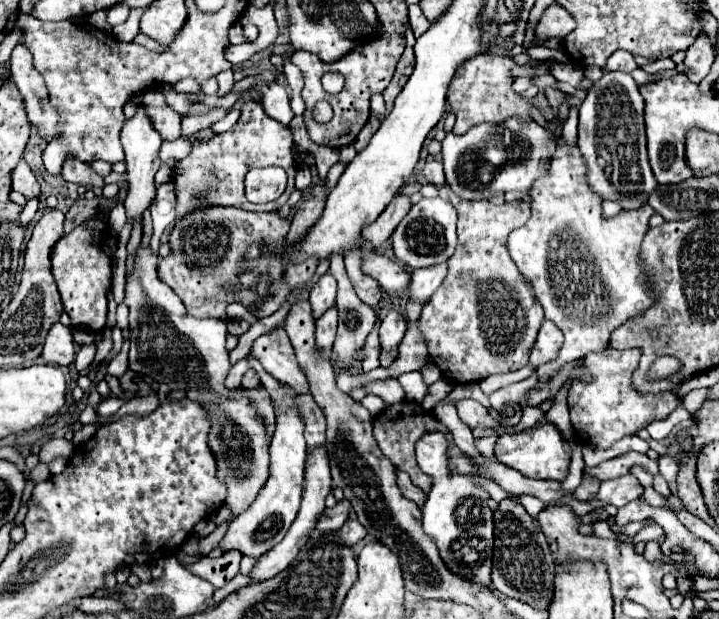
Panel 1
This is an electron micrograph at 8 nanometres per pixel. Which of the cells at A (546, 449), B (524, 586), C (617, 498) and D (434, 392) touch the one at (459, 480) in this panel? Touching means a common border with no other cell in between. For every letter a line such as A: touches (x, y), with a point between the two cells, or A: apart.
A: apart
B: touches (492, 548)
C: apart
D: apart

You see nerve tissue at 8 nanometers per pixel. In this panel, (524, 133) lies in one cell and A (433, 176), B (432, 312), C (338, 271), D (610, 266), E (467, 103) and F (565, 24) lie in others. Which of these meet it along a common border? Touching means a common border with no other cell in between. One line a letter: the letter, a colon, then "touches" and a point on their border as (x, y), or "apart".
A: touches (443, 169)
B: touches (462, 196)
C: apart
D: touches (549, 159)
E: touches (489, 122)
F: apart

